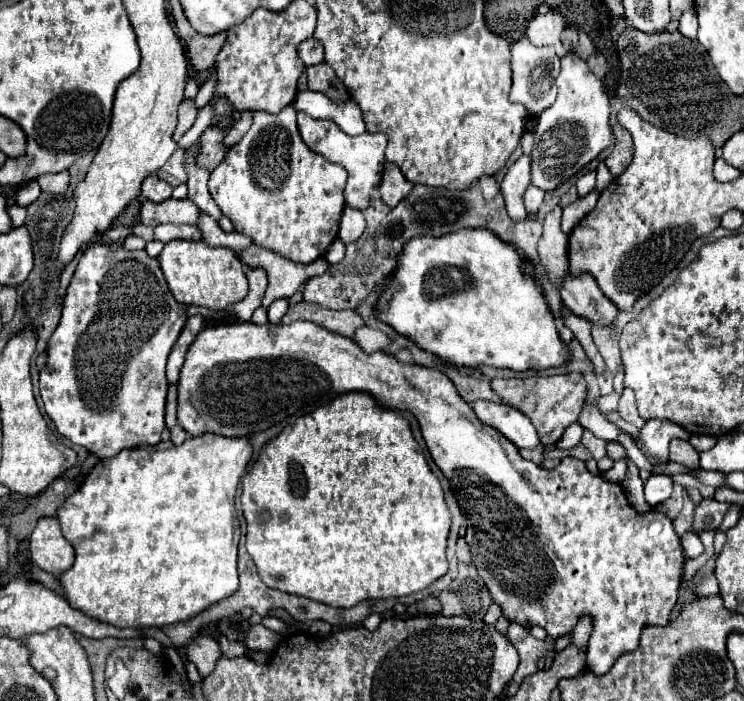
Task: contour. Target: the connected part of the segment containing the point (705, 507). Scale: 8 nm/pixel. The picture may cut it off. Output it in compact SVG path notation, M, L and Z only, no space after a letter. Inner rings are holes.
M702 500L696 510L694 510L694 518L692 518L692 532L700 534L706 530L716 530L722 524L724 514L728 512L728 504L726 502L718 502L718 500Z

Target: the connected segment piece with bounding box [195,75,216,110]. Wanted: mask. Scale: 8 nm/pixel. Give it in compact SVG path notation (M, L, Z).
M212 75L199 89L195 97L195 106L199 110L203 108L212 98L216 90L216 79Z

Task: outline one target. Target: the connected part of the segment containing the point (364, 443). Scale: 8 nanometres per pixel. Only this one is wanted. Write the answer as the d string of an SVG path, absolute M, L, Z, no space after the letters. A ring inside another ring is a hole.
M350 392L340 394L328 408L318 408L316 412L310 412L306 416L300 416L294 420L294 424L286 426L278 438L270 440L264 450L260 452L254 466L244 474L242 478L242 512L248 522L246 532L246 550L252 556L258 574L262 582L268 588L276 588L288 594L304 596L334 608L352 608L354 604L374 598L396 598L396 596L410 596L414 592L420 592L428 588L434 580L442 578L448 572L448 560L446 560L446 540L452 526L452 516L444 500L444 490L440 480L430 470L420 444L414 440L408 420L398 416L396 412L388 408L380 408L376 400L372 400L366 392Z

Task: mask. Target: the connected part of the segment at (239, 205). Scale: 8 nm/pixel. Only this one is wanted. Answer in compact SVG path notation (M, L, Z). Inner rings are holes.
M286 106L280 114L256 112L250 130L236 146L228 148L224 160L212 170L208 180L208 190L214 202L218 204L220 212L232 220L236 232L246 234L258 246L274 248L274 252L298 264L310 264L322 258L328 246L336 240L338 222L346 206L344 186L346 170L312 152L300 138L294 106Z

